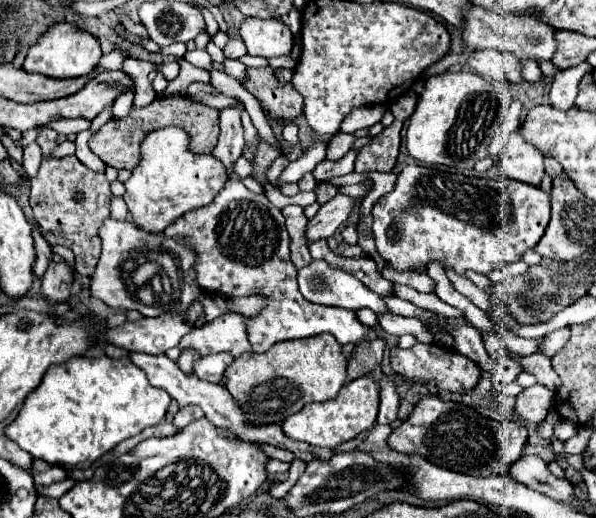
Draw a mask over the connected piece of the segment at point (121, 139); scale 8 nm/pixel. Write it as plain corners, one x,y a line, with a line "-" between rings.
169,96
169,98
163,98
163,100
153,100
145,108
133,108
131,114
125,116
125,118
109,120
101,130
97,130
91,136
89,148
99,158
103,158
103,162
107,166
131,170
131,168
137,166
139,144
141,144
143,136
151,130
175,124
179,128
185,128
185,132
189,132
193,152
211,152
217,146
217,138
219,138
217,116
219,116
219,110
213,110
213,108
209,108
205,104
199,104
199,102
191,102
187,96

